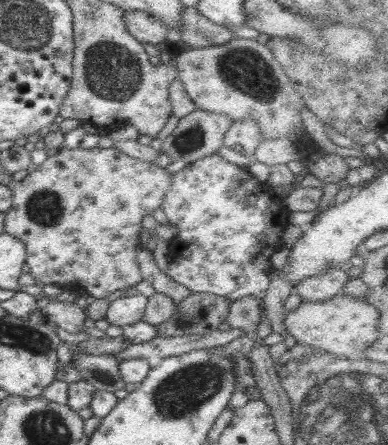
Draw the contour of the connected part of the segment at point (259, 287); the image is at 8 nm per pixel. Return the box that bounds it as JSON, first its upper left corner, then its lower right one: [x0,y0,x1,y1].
[162,152,291,301]

